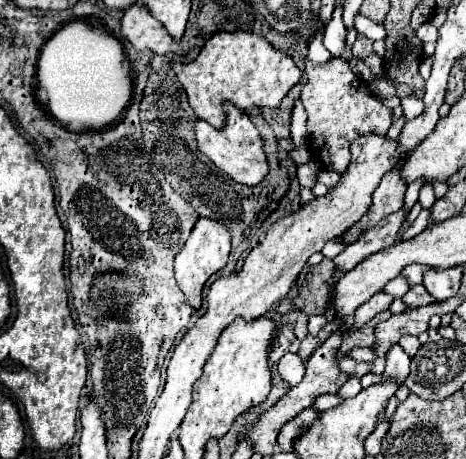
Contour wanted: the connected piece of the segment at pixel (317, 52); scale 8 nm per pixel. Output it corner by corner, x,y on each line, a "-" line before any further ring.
320,34
312,38
312,42
308,44
308,50
310,50
310,52
308,52
308,60
316,62
316,64
322,64
322,62
326,62
326,60
332,58
330,52
324,48
324,44
322,44
322,36
320,36

